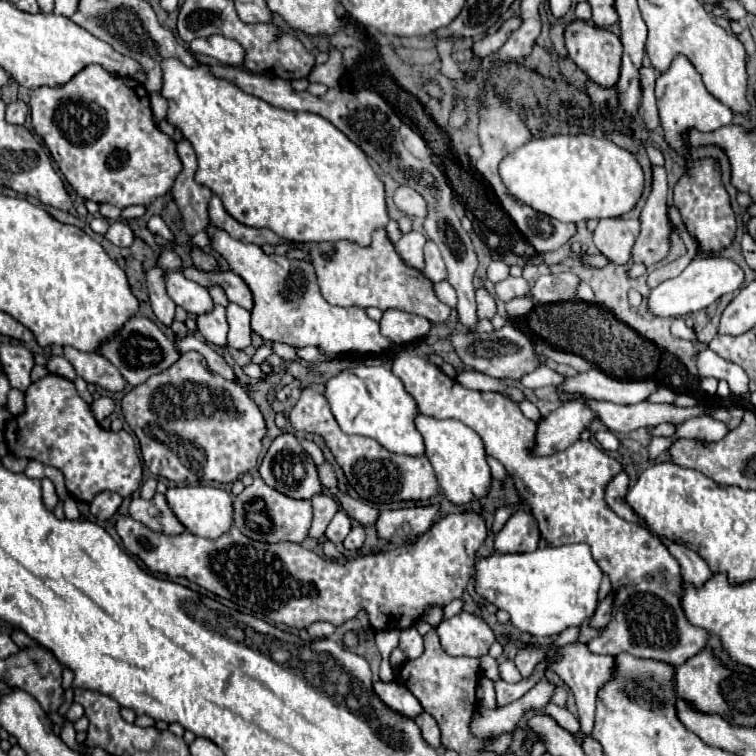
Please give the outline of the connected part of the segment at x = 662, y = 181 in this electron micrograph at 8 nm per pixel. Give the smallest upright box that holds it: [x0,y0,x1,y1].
[632,166,670,266]

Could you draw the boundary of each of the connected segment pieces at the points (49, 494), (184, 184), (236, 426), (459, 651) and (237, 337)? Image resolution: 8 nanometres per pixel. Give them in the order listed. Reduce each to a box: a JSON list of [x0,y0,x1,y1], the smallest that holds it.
[[42,478,58,510],[172,140,212,236],[122,352,266,482],[436,612,490,656],[226,304,250,350]]

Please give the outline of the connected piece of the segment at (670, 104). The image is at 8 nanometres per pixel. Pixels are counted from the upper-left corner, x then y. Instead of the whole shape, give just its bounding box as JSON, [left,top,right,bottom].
[656,56,734,156]

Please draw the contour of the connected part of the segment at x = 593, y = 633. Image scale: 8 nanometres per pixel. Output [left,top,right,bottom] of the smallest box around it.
[576,624,602,644]

